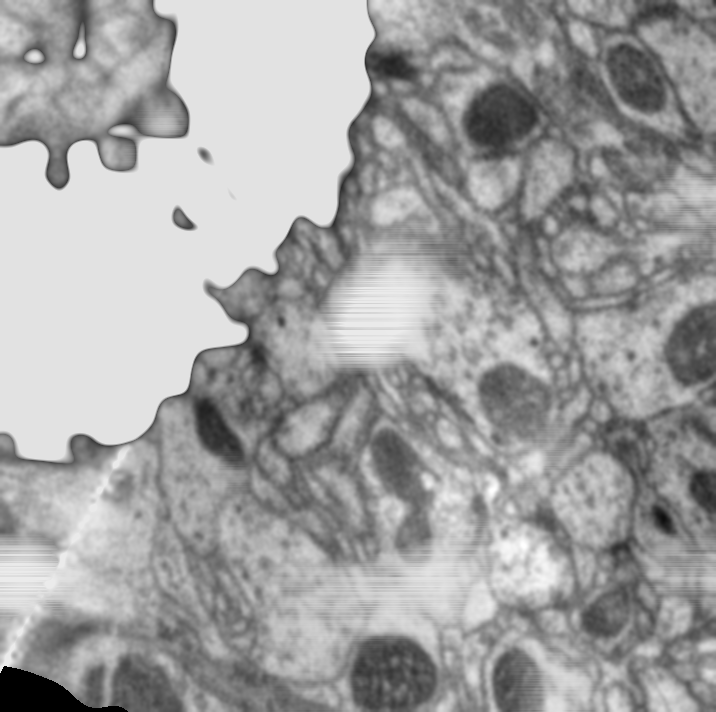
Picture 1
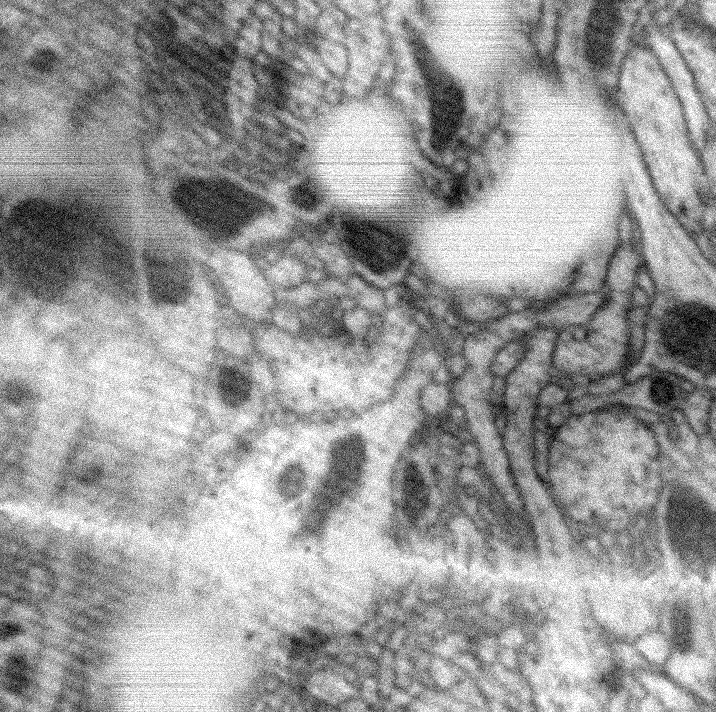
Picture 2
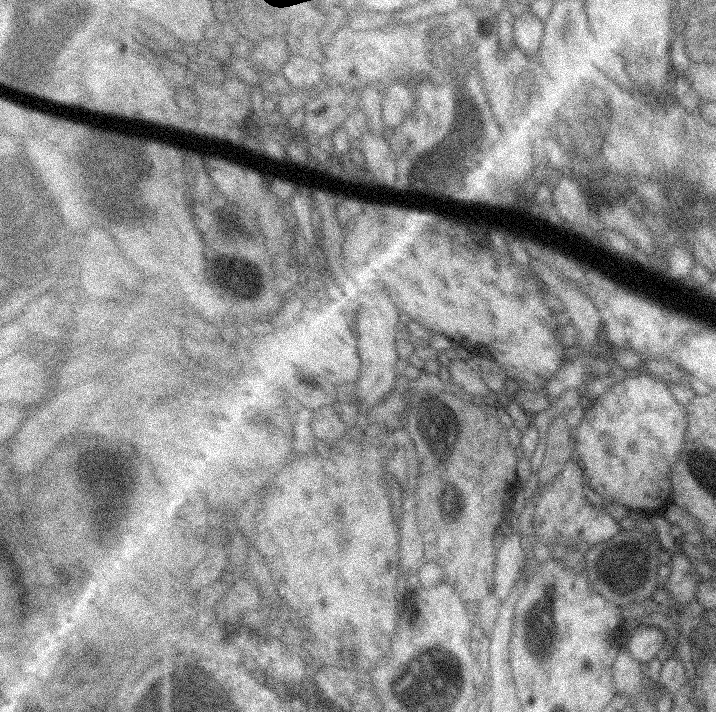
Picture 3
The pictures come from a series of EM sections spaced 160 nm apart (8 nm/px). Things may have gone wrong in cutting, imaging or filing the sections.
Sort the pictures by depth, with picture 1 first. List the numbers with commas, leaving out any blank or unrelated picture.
1, 3, 2

